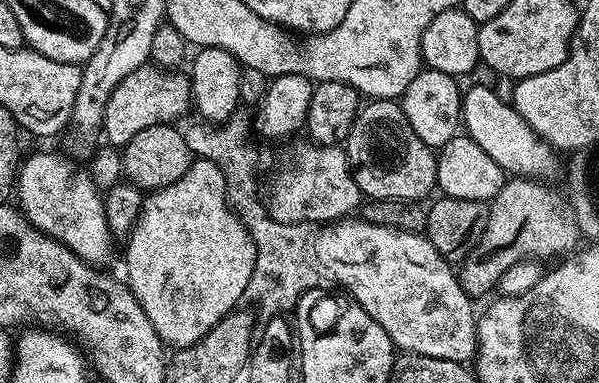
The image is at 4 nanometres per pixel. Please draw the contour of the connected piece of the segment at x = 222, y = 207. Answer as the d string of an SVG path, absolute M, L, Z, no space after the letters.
M194 158L192 165L187 169L187 173L183 173L183 177L179 177L179 181L175 181L166 187L161 187L157 191L148 192L145 195L145 204L142 205L141 212L137 218L137 224L135 224L133 232L129 235L127 246L129 248L125 251L126 276L124 275L124 278L127 280L127 286L133 292L133 296L139 301L143 313L147 313L147 321L151 321L151 325L155 325L155 333L159 333L162 343L170 348L180 349L182 347L189 347L193 343L198 343L223 316L228 315L230 311L240 304L237 302L241 298L246 298L252 269L255 267L256 247L240 216L230 206L229 194L225 192L223 170L210 160Z

